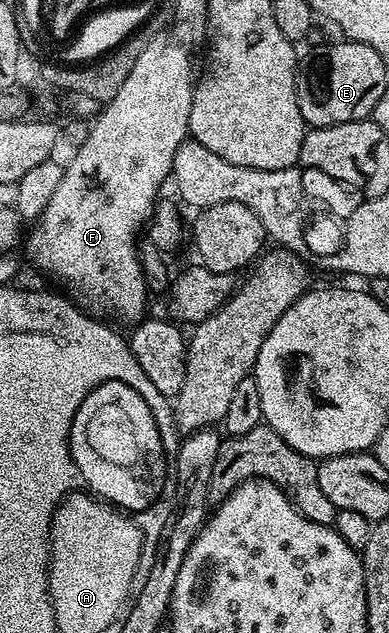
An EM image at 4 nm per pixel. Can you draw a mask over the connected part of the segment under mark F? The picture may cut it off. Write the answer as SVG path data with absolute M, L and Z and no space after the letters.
M162 34L155 35L144 54L136 58L136 66L132 66L124 86L120 86L117 94L97 113L86 141L79 146L70 165L65 165L60 186L56 186L48 206L31 227L35 228L30 232L26 248L39 273L55 276L76 295L94 304L103 300L116 315L126 320L137 321L143 315L141 312L145 313L148 308L148 289L134 235L141 228L143 231L144 225L154 215L154 205L160 196L158 184L171 179L173 156L190 131L195 87L196 72L194 76L189 50Z

